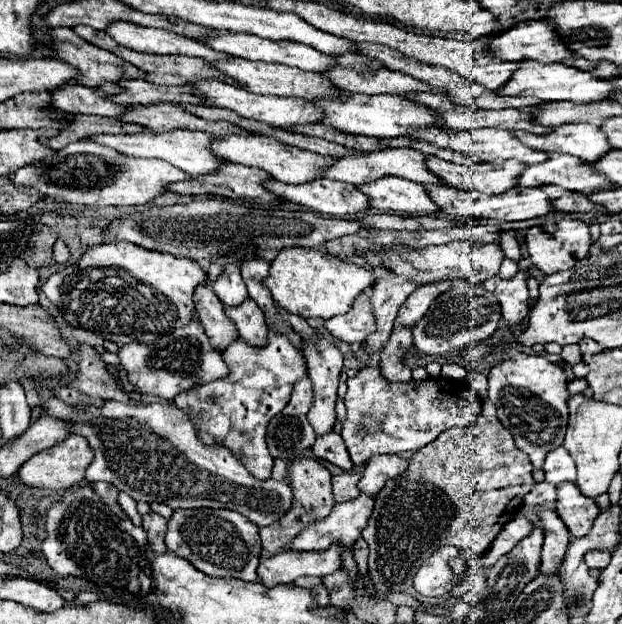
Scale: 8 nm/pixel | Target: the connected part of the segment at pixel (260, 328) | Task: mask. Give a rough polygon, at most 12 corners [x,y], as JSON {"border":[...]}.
{"border":[[253,299],[225,307],[239,337],[251,347],[267,345],[265,315]]}

